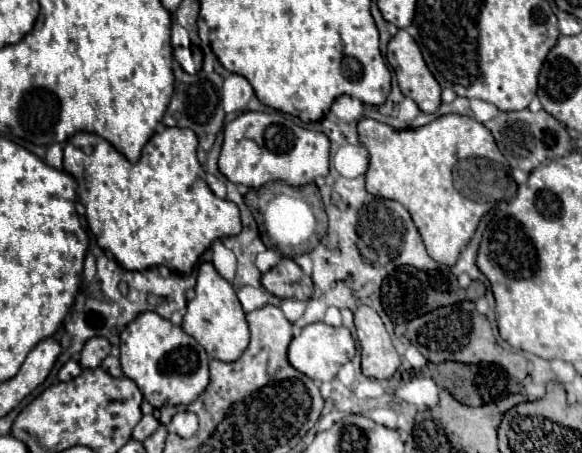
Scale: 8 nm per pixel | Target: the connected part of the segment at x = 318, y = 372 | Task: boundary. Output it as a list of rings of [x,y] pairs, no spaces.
[[[311,323],[311,325],[307,325],[307,327],[303,327],[301,331],[299,331],[299,335],[295,335],[293,337],[293,341],[291,341],[291,345],[289,345],[289,363],[297,369],[297,371],[301,371],[303,375],[307,375],[309,379],[313,379],[313,381],[317,381],[317,383],[322,383],[323,381],[330,381],[327,383],[331,383],[331,392],[332,392],[332,382],[334,381],[337,371],[341,369],[347,362],[352,361],[353,363],[359,365],[359,368],[361,369],[361,357],[355,357],[355,341],[353,341],[353,337],[351,337],[351,333],[349,333],[349,329],[347,327],[331,327],[331,325],[327,325],[327,323]]]

